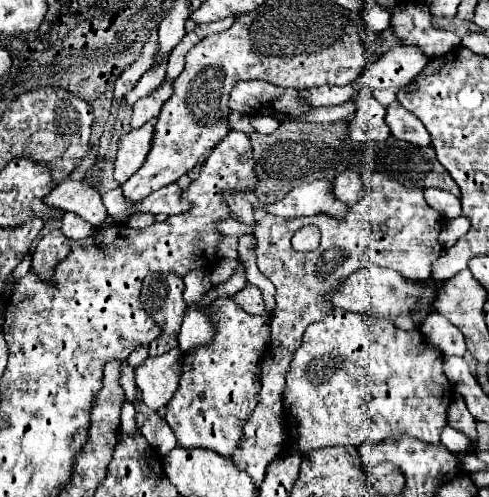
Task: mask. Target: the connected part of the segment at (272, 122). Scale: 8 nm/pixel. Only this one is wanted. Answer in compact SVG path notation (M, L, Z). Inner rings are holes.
M254 115L251 118L251 124L254 129L262 134L270 134L276 131L280 126L280 122L273 117L267 115Z

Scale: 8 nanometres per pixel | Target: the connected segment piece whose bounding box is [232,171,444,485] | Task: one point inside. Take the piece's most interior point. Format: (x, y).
(406, 240)

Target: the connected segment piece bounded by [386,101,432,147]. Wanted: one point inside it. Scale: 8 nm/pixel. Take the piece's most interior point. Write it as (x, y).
(404, 126)

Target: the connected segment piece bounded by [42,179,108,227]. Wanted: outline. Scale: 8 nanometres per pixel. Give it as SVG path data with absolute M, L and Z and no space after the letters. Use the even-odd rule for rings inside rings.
M66 179L64 183L56 185L44 199L44 205L50 209L64 209L64 211L74 211L80 217L84 217L88 223L94 227L100 227L102 221L106 221L108 211L100 199L98 193L90 191L86 183L82 181L72 181Z

